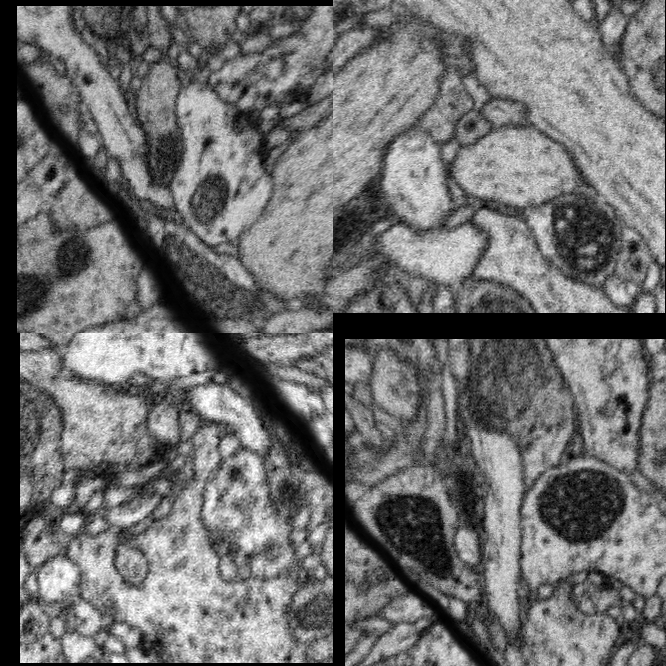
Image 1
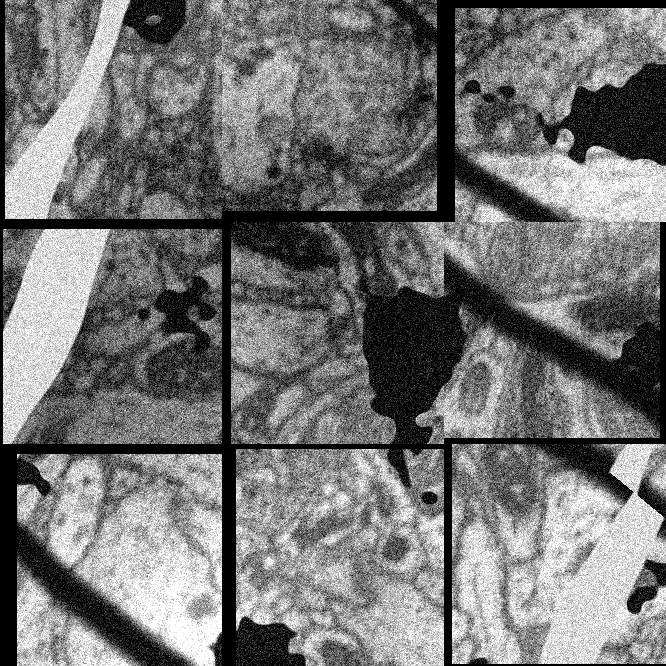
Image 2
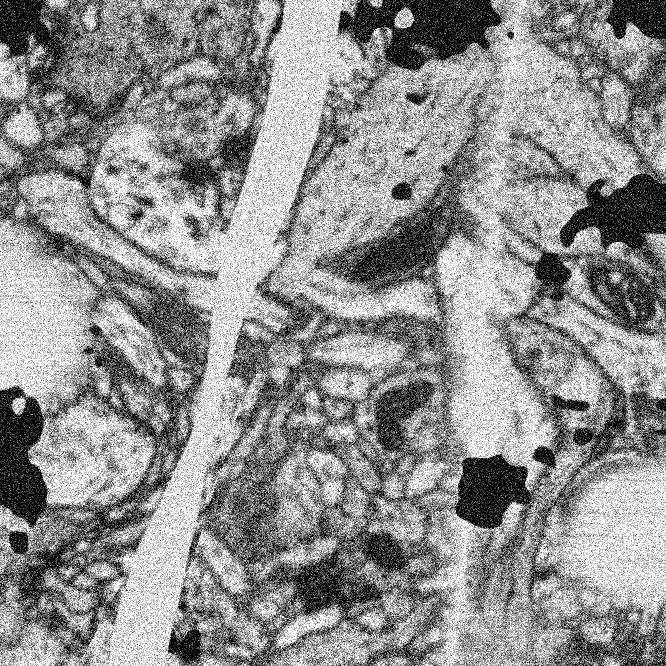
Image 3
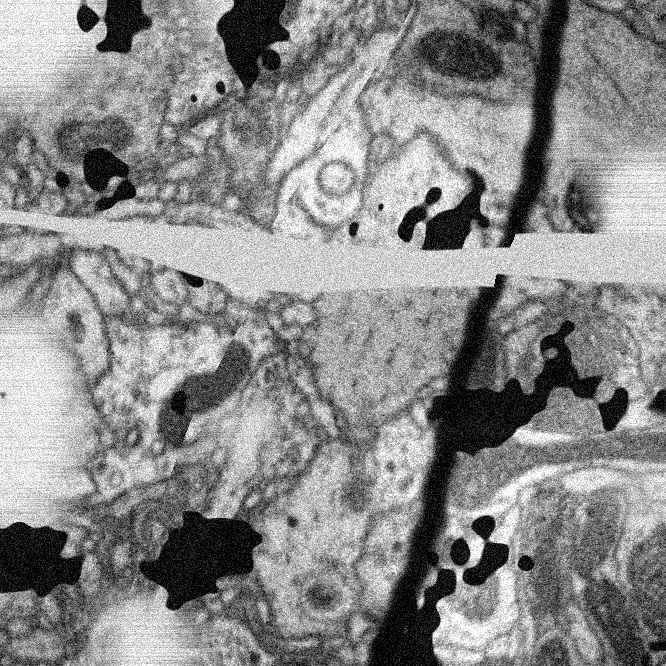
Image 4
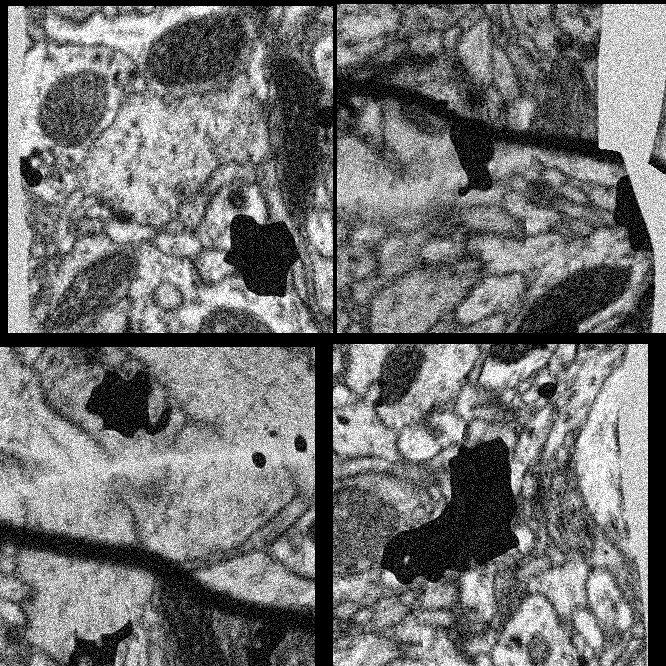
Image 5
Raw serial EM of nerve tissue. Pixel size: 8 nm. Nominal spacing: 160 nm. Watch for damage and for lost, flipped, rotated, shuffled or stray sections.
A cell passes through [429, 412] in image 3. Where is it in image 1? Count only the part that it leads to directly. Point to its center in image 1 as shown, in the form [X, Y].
[396, 388]

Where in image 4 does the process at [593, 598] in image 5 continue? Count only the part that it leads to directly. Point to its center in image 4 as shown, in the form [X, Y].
[229, 659]

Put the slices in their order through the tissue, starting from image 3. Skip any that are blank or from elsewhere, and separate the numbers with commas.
3, 1, 5, 4, 2

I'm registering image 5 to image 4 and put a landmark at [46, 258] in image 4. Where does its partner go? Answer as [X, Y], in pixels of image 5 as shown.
[403, 233]

